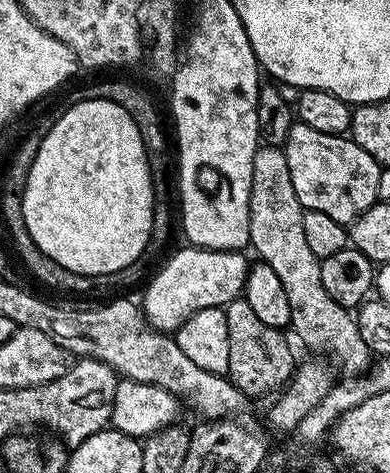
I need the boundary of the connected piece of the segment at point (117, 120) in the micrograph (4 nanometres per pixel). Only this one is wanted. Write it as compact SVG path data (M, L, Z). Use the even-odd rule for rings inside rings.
M96 99L80 101L79 104L69 104L66 109L67 111L54 124L49 124L46 136L42 138L42 144L36 153L36 161L32 161L32 169L28 173L28 181L22 194L24 225L38 250L45 253L52 261L56 261L56 265L60 265L77 275L108 275L113 277L120 269L138 263L142 254L147 254L150 235L154 231L154 205L156 202L154 184L156 179L150 173L150 166L146 160L146 146L140 137L140 129L124 108L107 99Z

